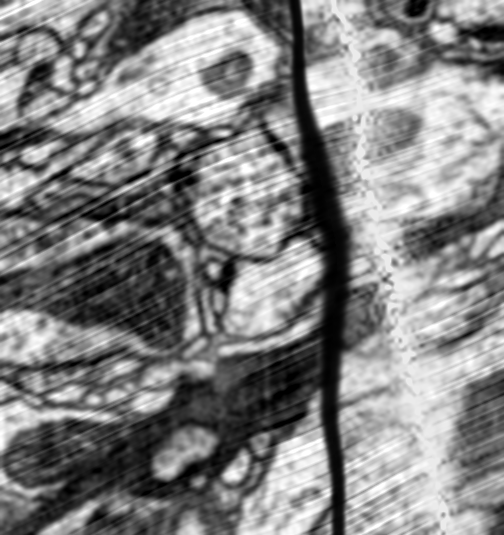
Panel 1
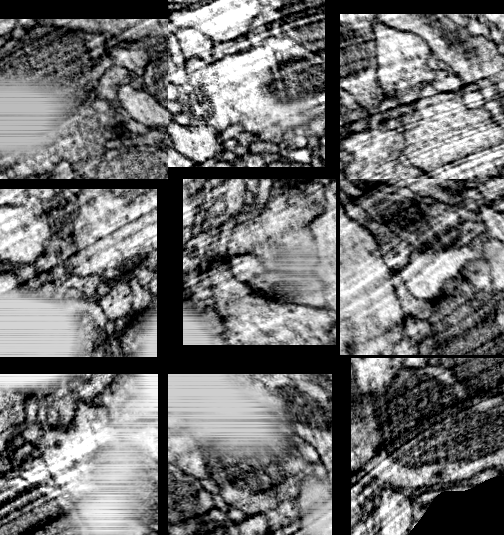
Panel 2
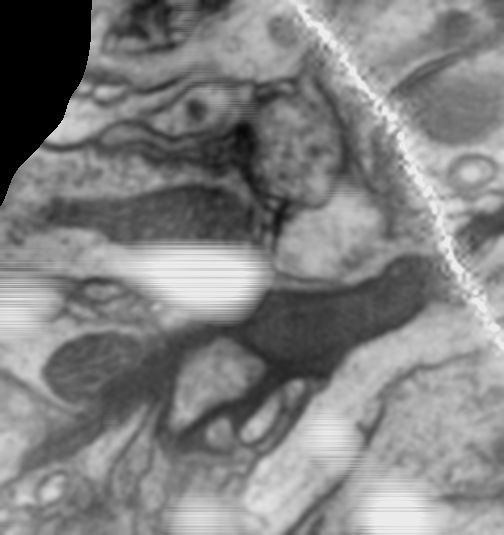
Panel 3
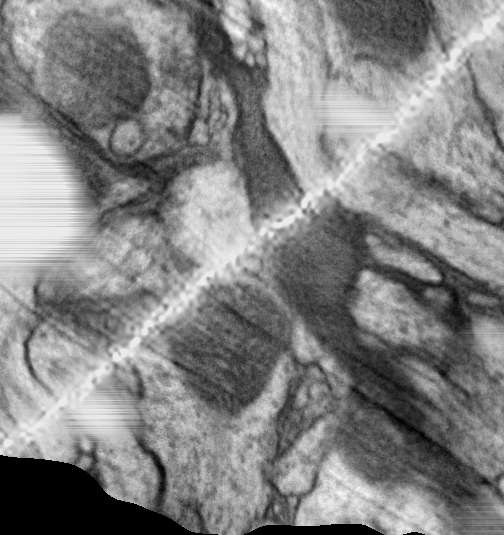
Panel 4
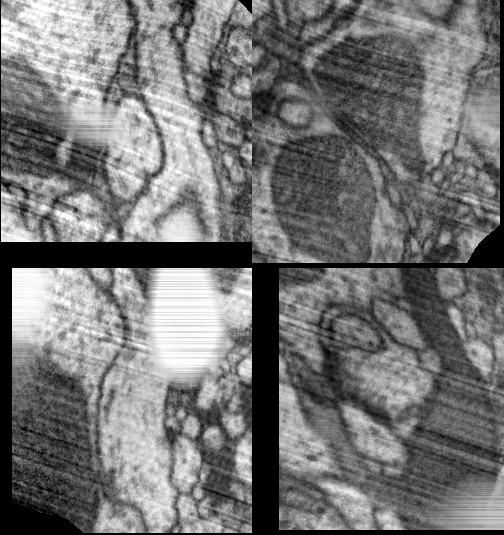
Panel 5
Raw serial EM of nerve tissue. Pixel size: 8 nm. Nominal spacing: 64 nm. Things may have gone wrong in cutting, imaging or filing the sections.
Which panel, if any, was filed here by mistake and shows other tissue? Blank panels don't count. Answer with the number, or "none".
2

